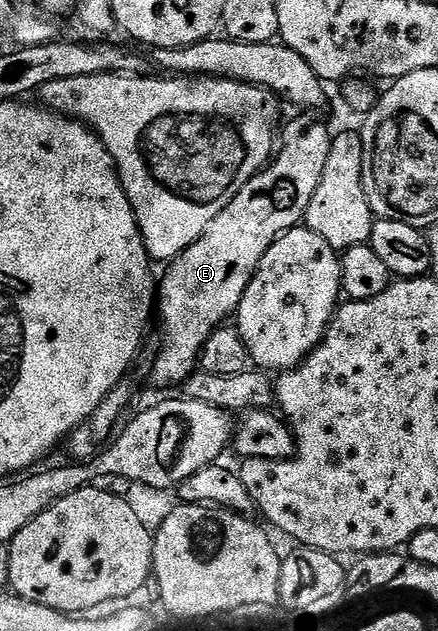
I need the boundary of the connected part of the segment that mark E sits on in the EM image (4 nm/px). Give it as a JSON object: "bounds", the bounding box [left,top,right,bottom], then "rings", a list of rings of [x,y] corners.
{"bounds":[150,121,332,386],"rings":[[[322,121],[292,122],[266,168],[244,183],[236,199],[208,223],[196,243],[169,262],[170,270],[163,277],[161,274],[156,289],[156,317],[162,320],[166,336],[150,369],[156,384],[181,386],[199,368],[202,348],[215,329],[237,314],[240,299],[244,299],[244,291],[248,291],[248,283],[268,247],[305,218],[308,203],[320,187],[331,140],[332,129]]]}

